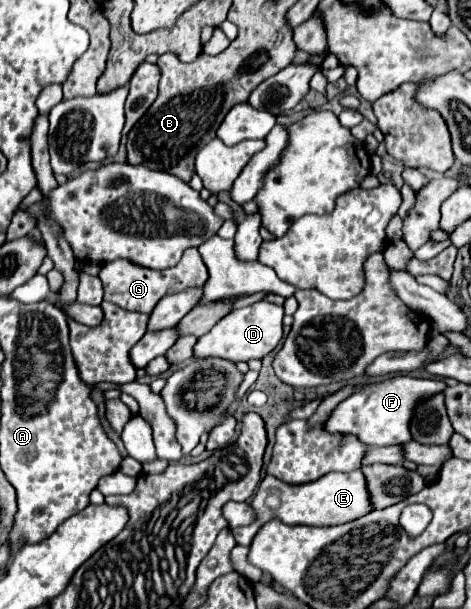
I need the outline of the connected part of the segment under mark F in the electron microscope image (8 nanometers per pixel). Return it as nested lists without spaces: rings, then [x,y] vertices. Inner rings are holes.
[[[397,376],[379,384],[371,384],[365,390],[353,392],[349,398],[337,404],[325,422],[325,430],[331,434],[353,434],[367,446],[391,446],[405,444],[409,436],[409,420],[419,400],[437,394],[445,388],[441,380],[423,380],[411,376]]]

